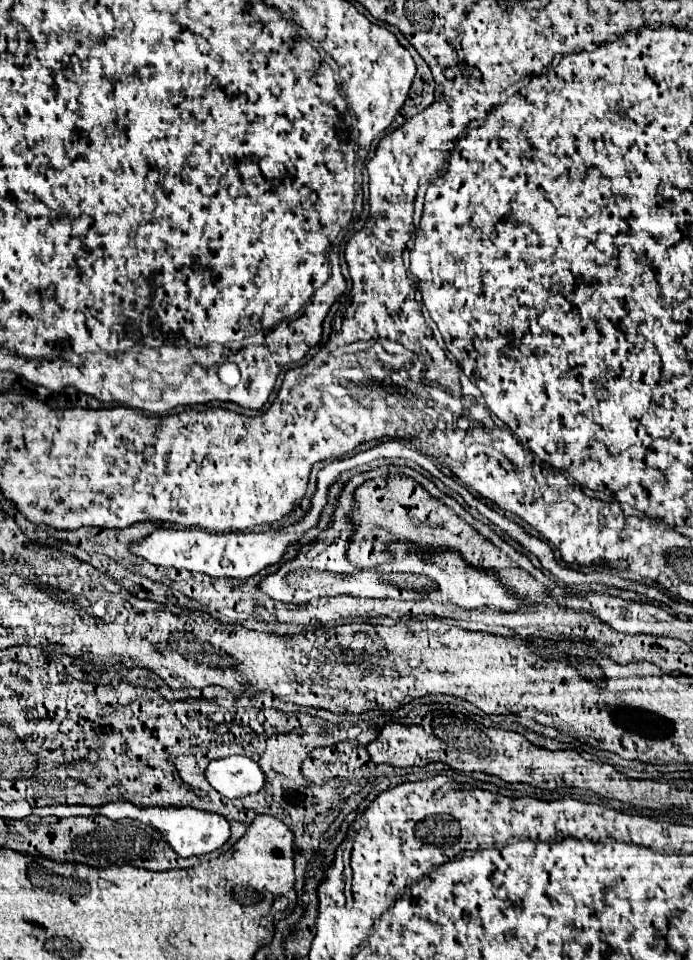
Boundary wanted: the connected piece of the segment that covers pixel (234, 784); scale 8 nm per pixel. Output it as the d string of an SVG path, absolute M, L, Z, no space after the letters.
M230 756L214 760L206 768L206 778L226 798L244 798L266 786L262 768L248 756Z

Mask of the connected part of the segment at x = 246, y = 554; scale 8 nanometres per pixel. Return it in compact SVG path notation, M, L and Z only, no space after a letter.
M338 460L332 464L326 464L318 476L316 476L316 492L312 496L310 510L292 526L282 526L278 530L262 530L262 532L226 532L226 534L214 534L200 528L156 528L152 534L148 534L142 542L130 544L130 552L138 558L144 558L150 564L164 566L164 568L176 568L176 570L192 570L202 572L214 578L236 578L244 580L260 572L262 568L270 564L280 564L284 558L284 548L300 538L300 532L306 528L312 528L318 522L318 516L322 508L326 506L326 492L328 486L334 482L334 478L352 468L352 460Z

